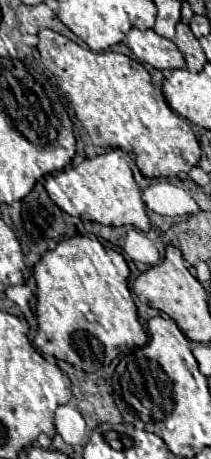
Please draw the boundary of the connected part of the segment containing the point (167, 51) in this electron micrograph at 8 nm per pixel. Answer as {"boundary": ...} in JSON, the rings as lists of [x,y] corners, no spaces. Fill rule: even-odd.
{"boundary":[[[130,29],[130,33],[126,35],[126,45],[132,49],[138,61],[150,63],[156,69],[182,69],[186,65],[178,47],[152,29]]]}

